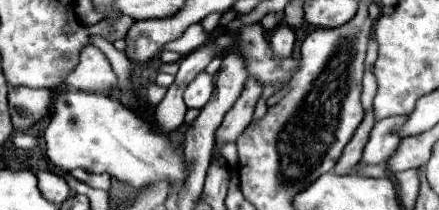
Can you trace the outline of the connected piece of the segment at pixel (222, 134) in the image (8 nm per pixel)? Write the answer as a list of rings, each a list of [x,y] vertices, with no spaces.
[[[252,77],[248,79],[248,85],[244,87],[242,95],[236,99],[236,103],[232,105],[232,109],[226,113],[222,125],[216,129],[216,147],[214,147],[214,157],[216,161],[220,161],[220,165],[228,165],[224,161],[224,157],[220,155],[218,147],[232,143],[238,139],[238,135],[250,125],[252,121],[252,113],[254,113],[254,105],[262,95],[262,85],[258,81],[254,81]]]

